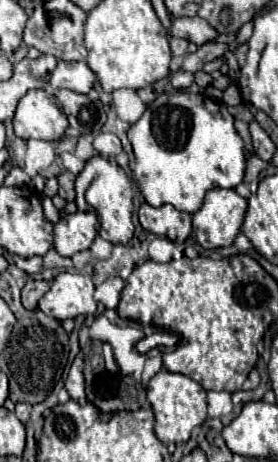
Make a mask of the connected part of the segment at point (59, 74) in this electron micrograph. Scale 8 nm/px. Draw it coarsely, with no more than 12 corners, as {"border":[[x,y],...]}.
{"border":[[58,61],[52,89],[88,93],[94,73],[84,63]]}

